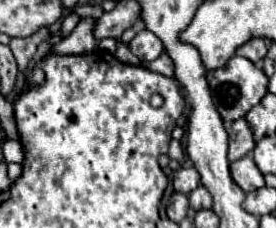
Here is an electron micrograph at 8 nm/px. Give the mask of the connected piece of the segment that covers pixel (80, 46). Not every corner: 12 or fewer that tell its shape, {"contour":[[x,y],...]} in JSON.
{"contour":[[80,19],[52,51],[60,55],[92,53],[94,19]]}

